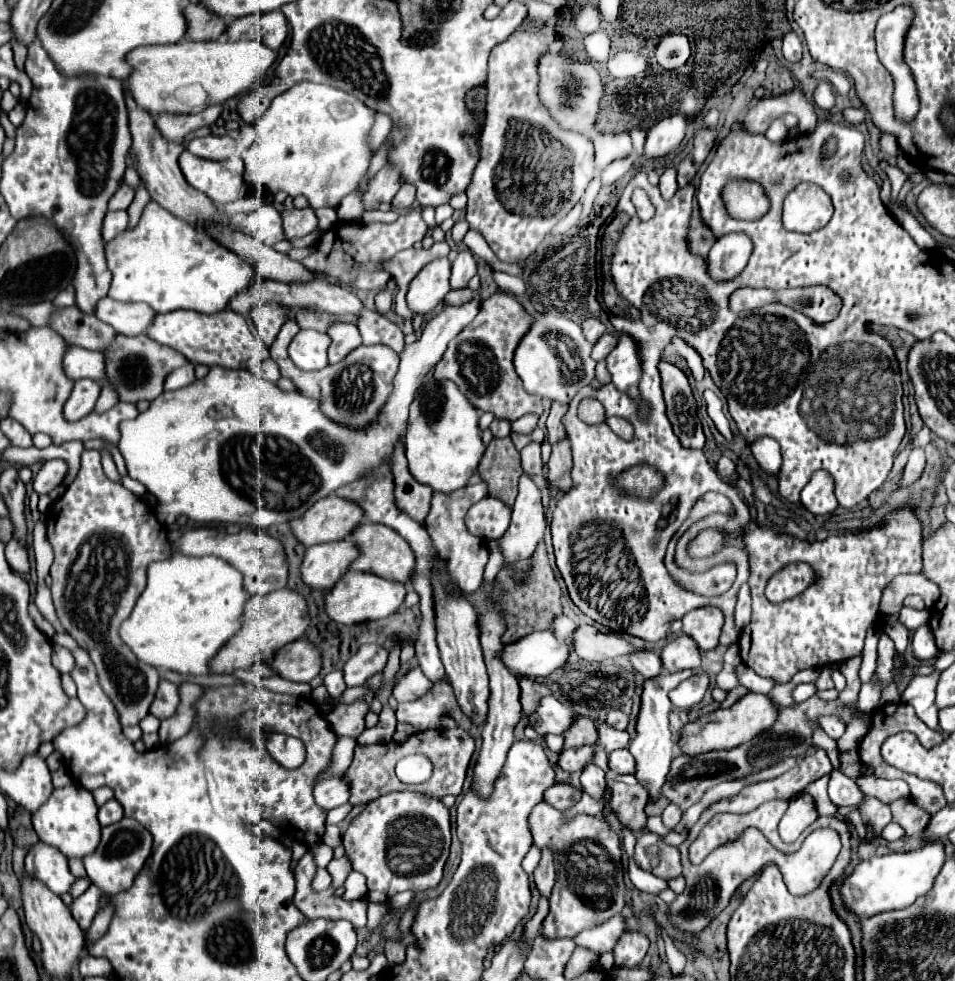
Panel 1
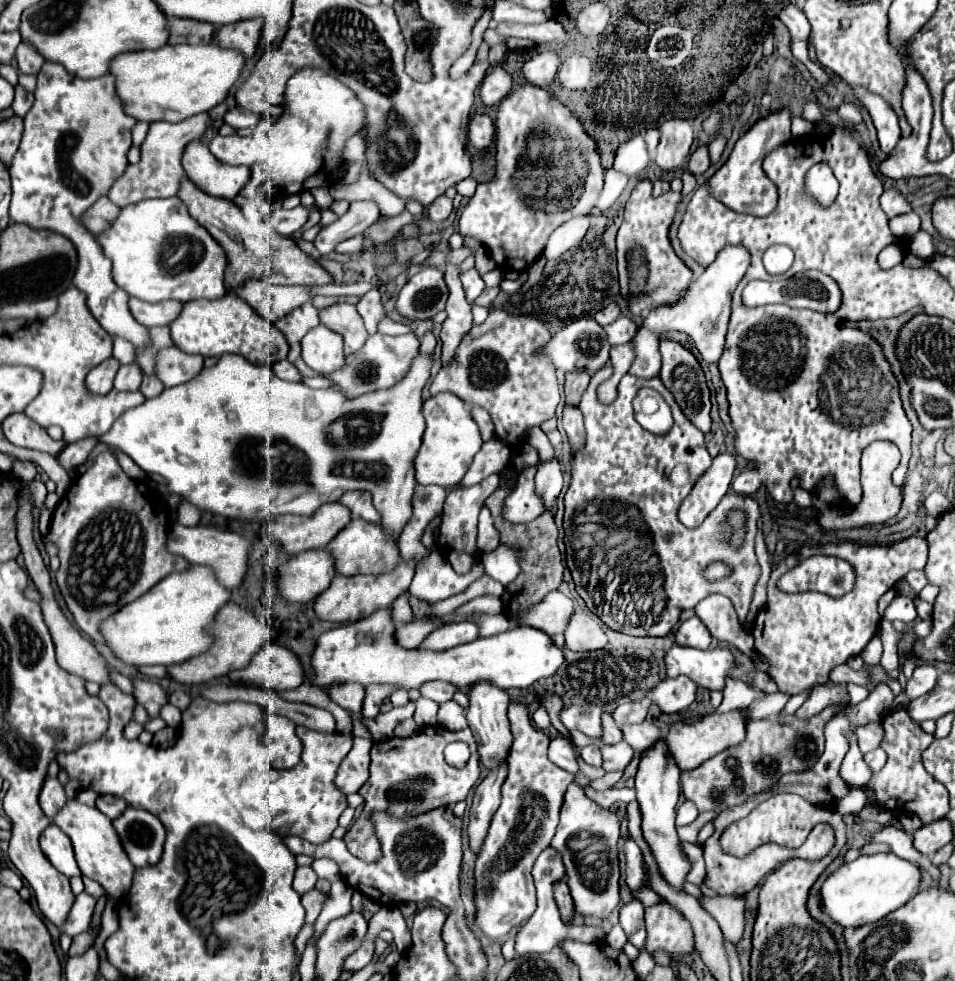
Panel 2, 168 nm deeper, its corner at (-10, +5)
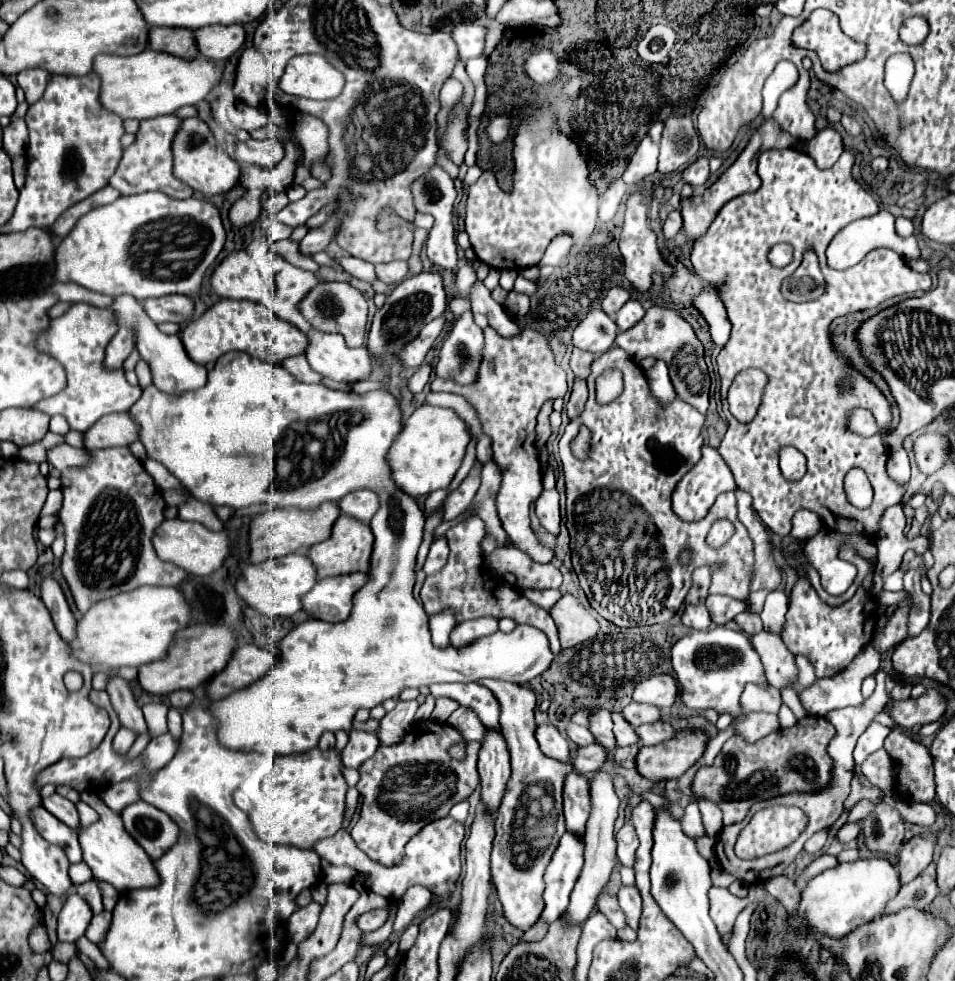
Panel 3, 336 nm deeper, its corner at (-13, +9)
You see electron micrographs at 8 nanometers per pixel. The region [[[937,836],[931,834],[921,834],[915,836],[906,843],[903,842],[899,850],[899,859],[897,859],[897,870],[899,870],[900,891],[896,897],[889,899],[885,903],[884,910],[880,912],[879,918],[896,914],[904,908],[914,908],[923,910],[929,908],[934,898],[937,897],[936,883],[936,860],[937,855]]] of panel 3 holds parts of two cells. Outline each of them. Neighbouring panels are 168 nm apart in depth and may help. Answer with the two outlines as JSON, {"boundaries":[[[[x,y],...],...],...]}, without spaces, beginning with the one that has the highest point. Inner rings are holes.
{"boundaries":[[[[927,833],[910,838],[906,843],[903,842],[897,859],[900,886],[907,886],[936,860],[936,848],[937,836]]],[[[934,861],[907,886],[901,886],[896,897],[885,903],[884,910],[880,912],[878,917],[896,914],[904,908],[919,910],[929,908],[935,897],[937,897],[937,883],[936,863]]]]}

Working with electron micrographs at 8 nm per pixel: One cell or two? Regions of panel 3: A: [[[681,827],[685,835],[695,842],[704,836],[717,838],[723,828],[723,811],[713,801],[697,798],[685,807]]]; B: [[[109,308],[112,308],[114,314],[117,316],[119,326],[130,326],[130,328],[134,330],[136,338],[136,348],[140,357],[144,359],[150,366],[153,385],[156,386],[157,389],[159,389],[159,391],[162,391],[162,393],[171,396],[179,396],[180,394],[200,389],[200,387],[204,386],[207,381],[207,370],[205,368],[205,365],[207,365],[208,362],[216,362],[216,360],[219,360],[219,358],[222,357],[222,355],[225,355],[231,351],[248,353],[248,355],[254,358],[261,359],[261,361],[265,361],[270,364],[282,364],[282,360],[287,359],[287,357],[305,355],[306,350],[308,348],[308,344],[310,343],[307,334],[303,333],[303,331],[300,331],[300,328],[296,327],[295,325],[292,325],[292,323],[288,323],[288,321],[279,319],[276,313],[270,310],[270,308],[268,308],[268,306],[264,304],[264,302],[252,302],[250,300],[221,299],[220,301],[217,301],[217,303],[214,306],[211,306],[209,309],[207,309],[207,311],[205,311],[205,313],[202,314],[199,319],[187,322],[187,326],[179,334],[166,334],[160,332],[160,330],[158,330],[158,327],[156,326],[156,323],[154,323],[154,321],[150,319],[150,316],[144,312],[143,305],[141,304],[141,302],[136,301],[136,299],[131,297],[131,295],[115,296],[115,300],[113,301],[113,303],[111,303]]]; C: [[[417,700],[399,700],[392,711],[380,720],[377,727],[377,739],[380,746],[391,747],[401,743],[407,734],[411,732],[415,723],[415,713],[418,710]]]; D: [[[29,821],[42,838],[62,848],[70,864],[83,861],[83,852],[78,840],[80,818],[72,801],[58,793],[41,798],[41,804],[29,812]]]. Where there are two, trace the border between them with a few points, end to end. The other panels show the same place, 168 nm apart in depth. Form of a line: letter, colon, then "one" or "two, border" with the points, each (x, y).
A: two, border (695, 801), (701, 818), (707, 835)
B: two, border (180, 333), (185, 352), (195, 362), (204, 366)
C: one
D: two, border (41, 803), (49, 812), (77, 831)

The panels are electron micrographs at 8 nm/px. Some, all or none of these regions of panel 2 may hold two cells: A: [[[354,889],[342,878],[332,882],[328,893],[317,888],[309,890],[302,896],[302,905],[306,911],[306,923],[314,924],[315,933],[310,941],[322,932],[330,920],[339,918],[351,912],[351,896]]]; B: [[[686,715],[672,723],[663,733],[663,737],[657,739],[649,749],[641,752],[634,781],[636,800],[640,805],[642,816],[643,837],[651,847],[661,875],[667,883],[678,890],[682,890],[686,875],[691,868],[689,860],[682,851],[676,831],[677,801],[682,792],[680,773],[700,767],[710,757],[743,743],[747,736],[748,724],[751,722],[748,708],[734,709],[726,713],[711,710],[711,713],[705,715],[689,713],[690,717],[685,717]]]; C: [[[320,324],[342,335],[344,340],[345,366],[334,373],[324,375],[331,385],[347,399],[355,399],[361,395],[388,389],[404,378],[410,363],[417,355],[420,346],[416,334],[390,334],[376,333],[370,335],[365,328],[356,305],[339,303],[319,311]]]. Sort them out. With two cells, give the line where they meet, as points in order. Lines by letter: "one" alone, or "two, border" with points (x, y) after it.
A: two, border (328, 893), (327, 900), (314, 923)
B: two, border (663, 737), (666, 741), (665, 744), (668, 747), (669, 755), (681, 771)
C: two, border (370, 335), (358, 350), (346, 356)

